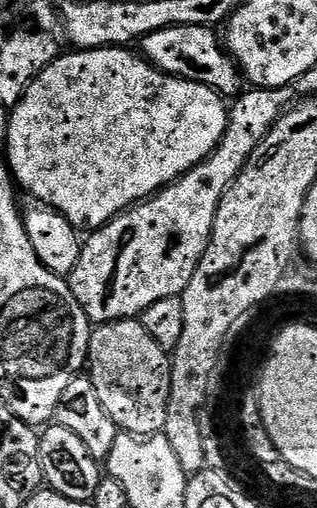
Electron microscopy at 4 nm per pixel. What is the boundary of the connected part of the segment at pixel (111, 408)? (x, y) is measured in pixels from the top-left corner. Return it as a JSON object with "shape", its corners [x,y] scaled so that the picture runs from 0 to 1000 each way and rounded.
{"shape":[[[445,628],[356,630],[347,638],[312,638],[287,652],[278,738],[290,760],[303,760],[303,776],[315,776],[328,807],[341,807],[341,823],[353,823],[388,852],[470,862],[514,848],[530,823],[539,703],[498,679],[492,665],[467,657]]]}

